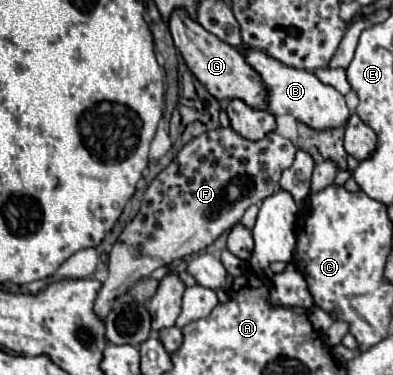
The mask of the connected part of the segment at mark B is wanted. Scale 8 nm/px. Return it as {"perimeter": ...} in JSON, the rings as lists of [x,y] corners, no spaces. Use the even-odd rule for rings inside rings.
{"perimeter":[[[249,49],[245,53],[245,59],[261,73],[265,85],[269,87],[269,113],[273,113],[275,117],[289,113],[313,129],[339,127],[349,119],[349,109],[345,105],[343,95],[337,93],[331,85],[321,83],[313,73],[309,73],[305,69],[287,67],[281,61],[269,57],[257,49]]]}

